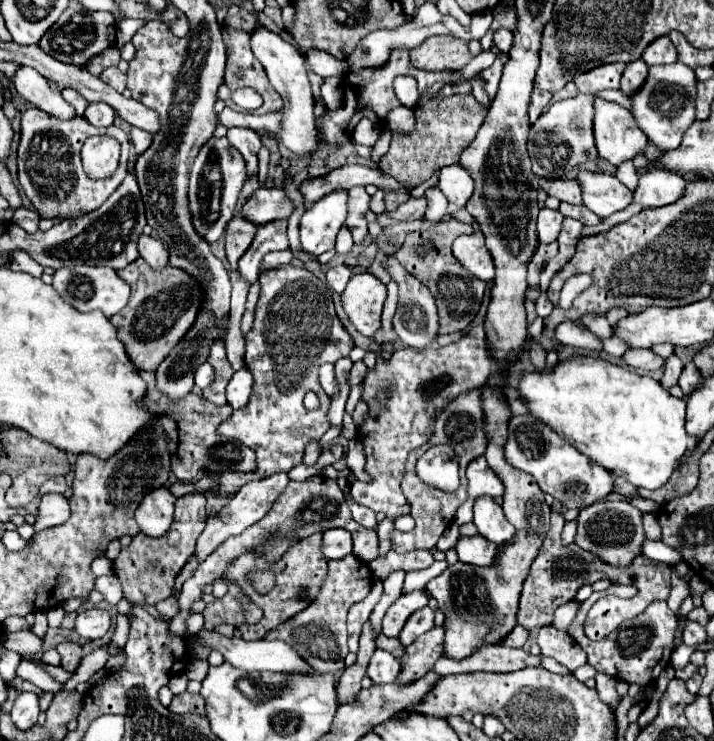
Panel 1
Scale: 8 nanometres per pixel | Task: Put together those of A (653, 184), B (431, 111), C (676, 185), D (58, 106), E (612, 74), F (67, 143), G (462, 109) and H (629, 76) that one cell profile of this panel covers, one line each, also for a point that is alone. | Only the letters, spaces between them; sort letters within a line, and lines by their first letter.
A C
B G
D
E
F
H

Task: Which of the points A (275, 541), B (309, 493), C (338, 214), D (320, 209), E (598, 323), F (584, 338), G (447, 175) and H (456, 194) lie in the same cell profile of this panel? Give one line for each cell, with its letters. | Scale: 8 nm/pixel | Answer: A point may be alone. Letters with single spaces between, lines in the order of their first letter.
A B
C D
E
F
G H

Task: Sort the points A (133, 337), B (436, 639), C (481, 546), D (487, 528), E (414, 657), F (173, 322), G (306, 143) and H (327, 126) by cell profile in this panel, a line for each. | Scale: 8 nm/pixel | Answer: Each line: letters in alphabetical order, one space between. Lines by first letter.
A F
B E
C
D
G
H

